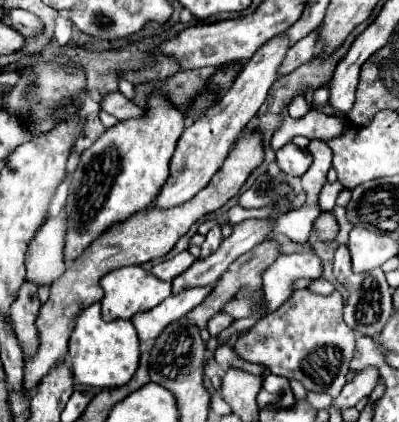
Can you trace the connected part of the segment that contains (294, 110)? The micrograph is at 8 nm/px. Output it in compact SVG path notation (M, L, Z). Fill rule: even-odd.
M298 92L298 94L294 96L294 100L290 102L290 106L288 106L290 116L292 116L292 118L300 118L300 116L304 116L308 110L310 110L310 106L308 106L308 102L306 102L304 94L302 94L302 92Z

